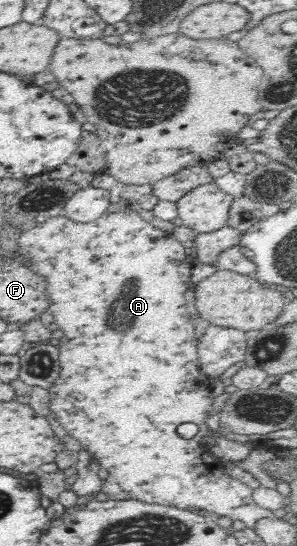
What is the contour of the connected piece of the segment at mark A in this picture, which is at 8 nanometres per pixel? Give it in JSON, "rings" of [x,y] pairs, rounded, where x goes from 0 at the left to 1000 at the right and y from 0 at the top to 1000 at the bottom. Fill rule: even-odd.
{"rings":[[[458,377],[438,381],[377,381],[340,394],[327,403],[293,408],[263,408],[212,394],[168,396],[145,403],[138,410],[77,423],[61,441],[67,460],[108,473],[121,495],[152,511],[158,522],[158,540],[172,551],[172,560],[158,573],[178,577],[182,590],[195,593],[195,603],[212,604],[229,626],[202,632],[202,668],[205,678],[192,696],[178,696],[172,711],[158,711],[158,747],[168,766],[185,766],[219,786],[222,795],[259,806],[273,821],[296,828],[330,853],[360,861],[360,874],[340,879],[337,901],[360,905],[364,916],[471,916],[488,923],[542,923],[606,930],[623,936],[690,934],[727,943],[771,945],[785,952],[811,952],[828,965],[859,969],[865,956],[892,949],[919,947],[919,936],[886,930],[852,914],[855,894],[838,892],[825,883],[771,870],[744,861],[744,841],[717,835],[690,817],[690,800],[707,797],[697,782],[697,766],[717,755],[721,729],[704,727],[710,703],[707,690],[677,681],[670,659],[663,659],[663,612],[643,593],[643,575],[636,575],[636,557],[623,555],[623,531],[643,524],[640,500],[650,491],[646,476],[630,469],[623,454],[609,443],[569,425],[532,419],[488,405],[465,390]],[[620,773],[653,773],[670,782],[663,799],[643,804],[616,804],[596,793],[596,780]]]}

